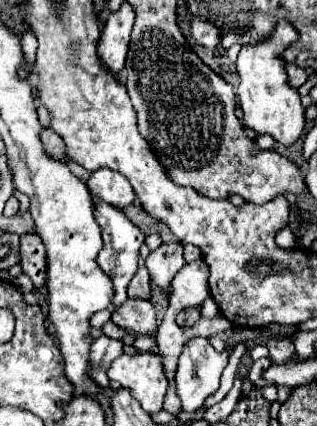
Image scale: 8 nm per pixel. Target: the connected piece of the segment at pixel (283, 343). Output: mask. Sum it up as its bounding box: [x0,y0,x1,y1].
[267,337,295,363]

